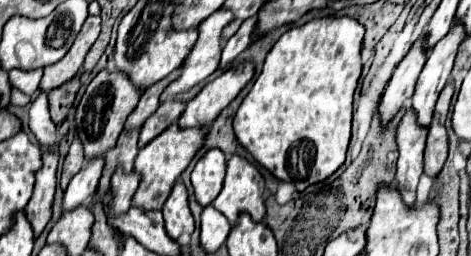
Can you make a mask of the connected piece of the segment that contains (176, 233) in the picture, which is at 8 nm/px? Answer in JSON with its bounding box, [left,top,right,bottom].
[163,182,195,240]

